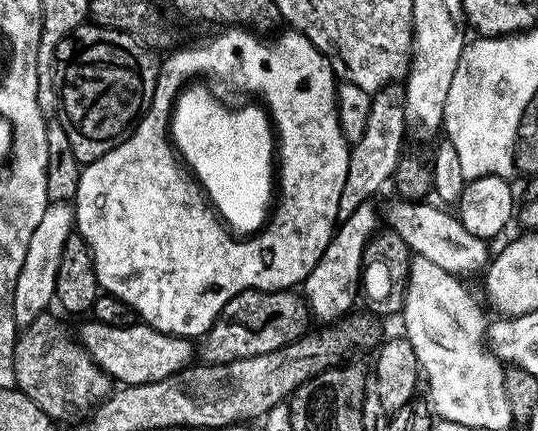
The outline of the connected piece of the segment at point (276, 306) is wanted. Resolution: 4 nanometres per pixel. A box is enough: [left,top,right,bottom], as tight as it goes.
[200,289,311,364]

